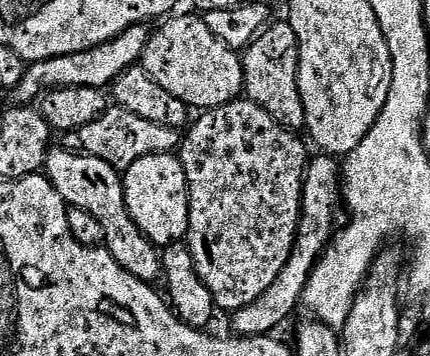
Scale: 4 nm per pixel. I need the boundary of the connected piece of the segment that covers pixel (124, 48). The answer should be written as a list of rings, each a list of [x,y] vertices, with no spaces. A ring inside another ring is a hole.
[[[148,25],[129,26],[109,42],[99,44],[87,52],[75,52],[67,56],[44,58],[41,62],[26,65],[25,75],[17,82],[16,101],[29,104],[40,99],[46,90],[53,90],[59,86],[96,86],[98,88],[112,87],[114,79],[128,67],[140,63],[143,52],[149,43],[151,30]]]

